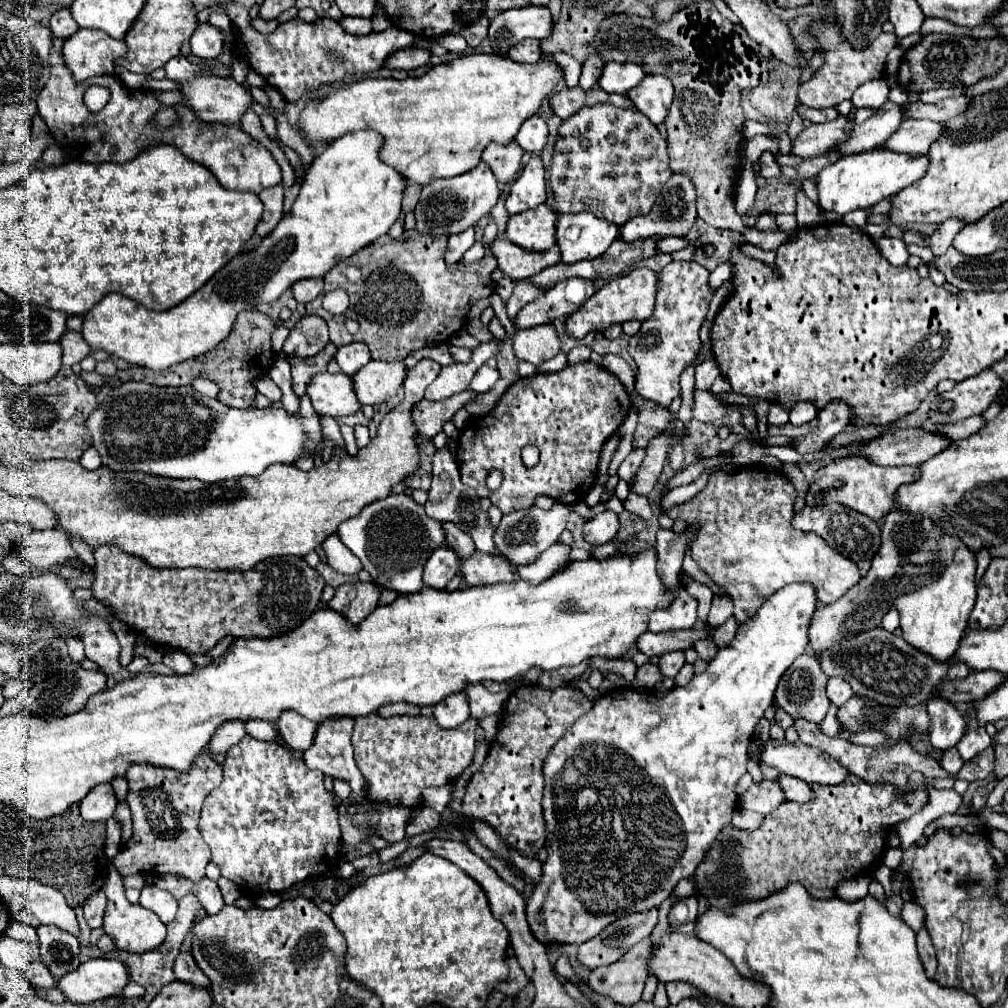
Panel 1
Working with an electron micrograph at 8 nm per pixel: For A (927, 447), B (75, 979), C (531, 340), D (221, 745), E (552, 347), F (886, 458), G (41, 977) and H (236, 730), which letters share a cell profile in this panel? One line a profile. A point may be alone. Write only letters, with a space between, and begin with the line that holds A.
A F
B
C E
D H
G

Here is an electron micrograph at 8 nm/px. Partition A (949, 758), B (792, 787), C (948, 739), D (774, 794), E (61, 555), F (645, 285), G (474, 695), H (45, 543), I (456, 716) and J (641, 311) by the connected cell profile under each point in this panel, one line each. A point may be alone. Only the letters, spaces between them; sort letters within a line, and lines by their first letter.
A
B
C
D
E H
F J
G
I

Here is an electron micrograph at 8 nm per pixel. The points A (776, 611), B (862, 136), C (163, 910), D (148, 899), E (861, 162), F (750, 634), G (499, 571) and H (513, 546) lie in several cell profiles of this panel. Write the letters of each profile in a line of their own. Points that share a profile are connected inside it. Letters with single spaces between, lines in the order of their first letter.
A F
B
C D
E
G
H

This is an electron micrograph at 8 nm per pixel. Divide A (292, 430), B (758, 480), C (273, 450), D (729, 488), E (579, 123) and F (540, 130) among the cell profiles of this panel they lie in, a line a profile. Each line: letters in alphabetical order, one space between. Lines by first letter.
A C
B D
E
F

